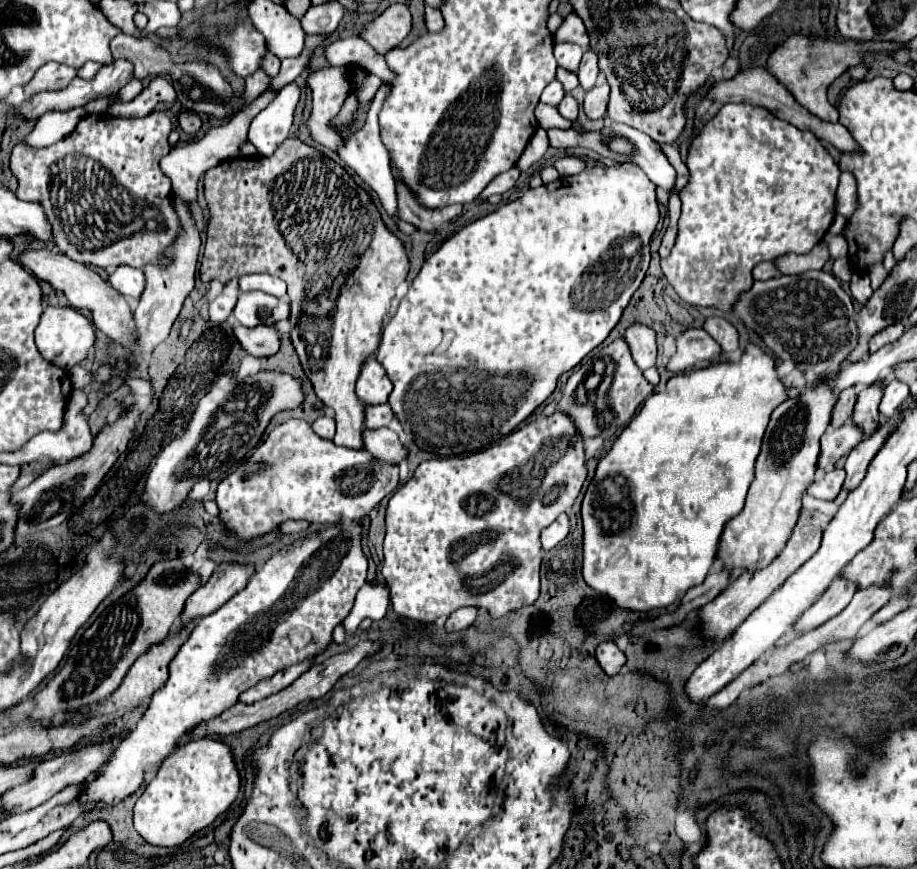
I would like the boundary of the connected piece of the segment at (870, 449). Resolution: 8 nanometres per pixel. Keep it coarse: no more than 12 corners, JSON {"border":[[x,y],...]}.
{"border":[[888,419],[850,451],[842,491],[854,491],[888,435]]}

